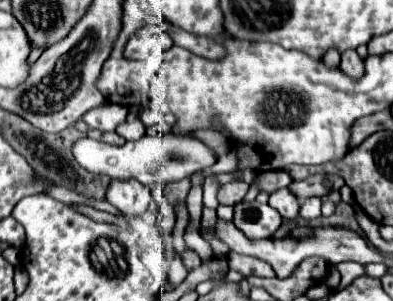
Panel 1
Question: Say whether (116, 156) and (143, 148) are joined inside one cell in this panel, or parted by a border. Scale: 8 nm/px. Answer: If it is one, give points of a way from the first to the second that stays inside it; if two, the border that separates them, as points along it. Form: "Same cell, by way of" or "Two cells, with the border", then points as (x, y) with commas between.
Same cell, by way of (141, 150)

